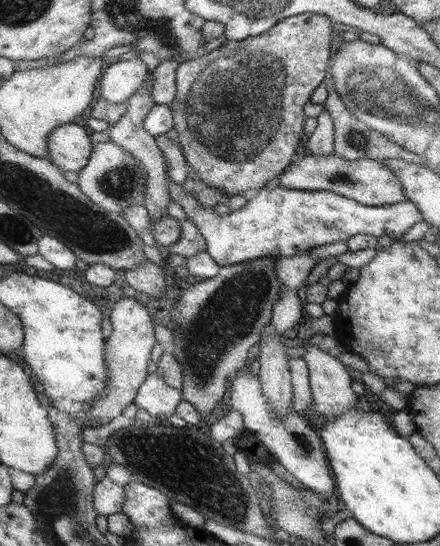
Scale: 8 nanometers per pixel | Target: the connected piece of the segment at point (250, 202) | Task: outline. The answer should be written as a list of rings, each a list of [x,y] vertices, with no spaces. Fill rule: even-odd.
[[[167,176],[167,188],[169,198],[179,204],[186,214],[186,219],[191,221],[205,240],[205,252],[211,256],[218,267],[250,262],[264,256],[295,256],[301,255],[308,250],[319,246],[334,244],[339,241],[347,241],[354,234],[371,234],[371,236],[387,236],[393,240],[399,240],[401,235],[411,228],[415,222],[422,220],[422,214],[416,204],[409,201],[401,201],[389,206],[367,206],[357,201],[339,196],[334,192],[307,189],[292,189],[277,185],[274,188],[263,188],[256,190],[246,199],[243,208],[229,211],[227,214],[216,215],[212,208],[202,207],[195,200],[195,193],[184,193],[182,183],[176,183]]]

